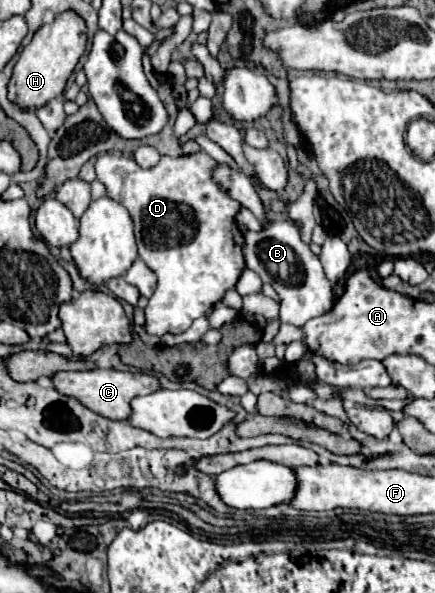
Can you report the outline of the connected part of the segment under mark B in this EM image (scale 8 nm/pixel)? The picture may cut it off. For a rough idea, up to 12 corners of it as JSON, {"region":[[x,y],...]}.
{"region":[[290,220],[244,234],[246,268],[274,286],[280,320],[334,306],[322,262]]}

